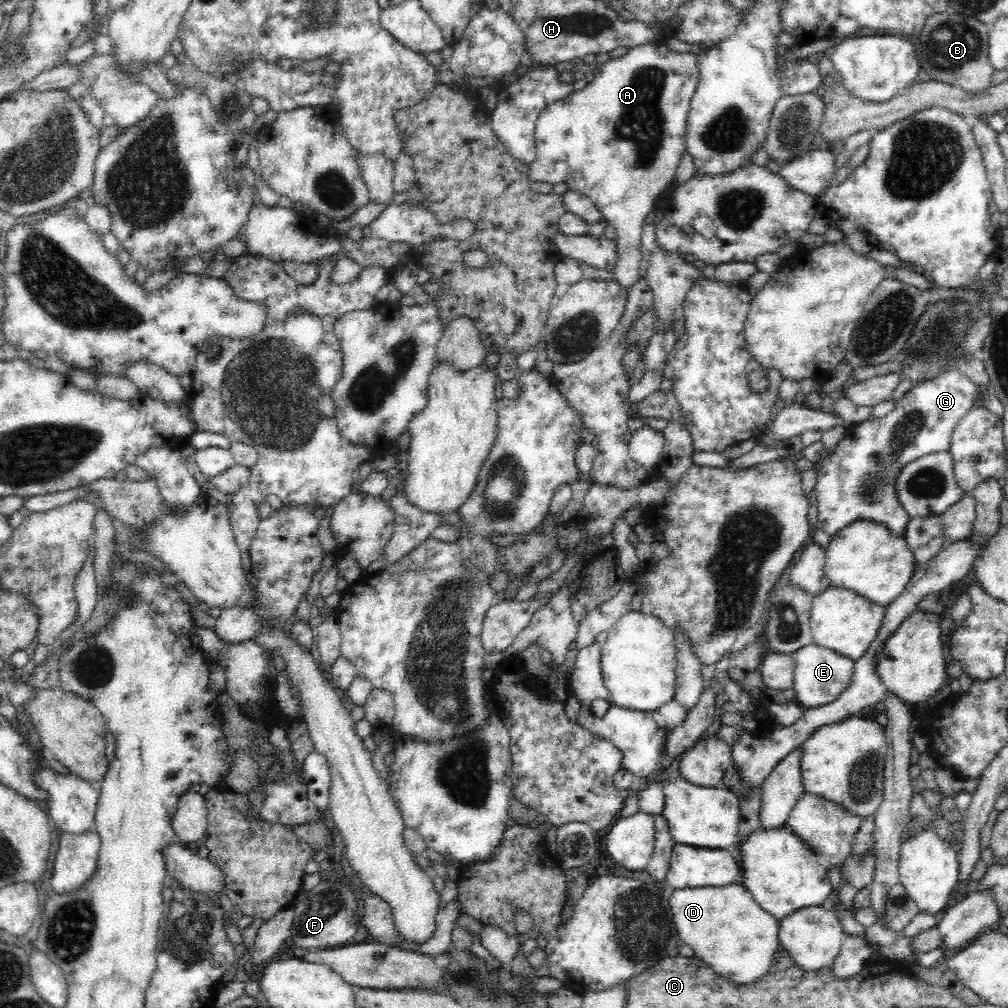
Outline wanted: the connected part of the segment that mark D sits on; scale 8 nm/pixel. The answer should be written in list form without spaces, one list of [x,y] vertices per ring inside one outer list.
[[[740,882],[726,886],[673,889],[667,894],[680,943],[688,944],[694,951],[693,956],[701,958],[720,976],[740,985],[754,982],[768,972],[778,950],[778,919],[766,912]]]

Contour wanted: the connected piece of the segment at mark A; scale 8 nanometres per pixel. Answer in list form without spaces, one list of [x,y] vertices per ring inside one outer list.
[[[663,40],[656,43],[648,43],[642,46],[636,46],[628,50],[628,53],[622,58],[615,60],[609,59],[605,64],[598,65],[594,71],[595,78],[582,91],[574,91],[558,102],[550,104],[540,114],[535,126],[535,143],[537,146],[536,156],[529,164],[528,177],[530,182],[546,182],[553,186],[564,183],[568,186],[569,191],[580,192],[585,194],[603,214],[603,218],[616,229],[615,241],[618,245],[618,258],[613,273],[615,281],[620,287],[628,290],[639,279],[638,266],[640,266],[640,235],[644,226],[644,218],[648,212],[653,211],[654,203],[658,200],[660,194],[665,193],[668,187],[673,183],[676,171],[685,153],[685,130],[687,117],[689,114],[692,97],[700,84],[700,72],[698,69],[696,54],[686,52],[679,54],[671,52],[670,48],[665,45]]]

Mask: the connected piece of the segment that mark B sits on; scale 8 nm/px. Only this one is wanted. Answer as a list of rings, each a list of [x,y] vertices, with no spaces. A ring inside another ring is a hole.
[[[946,10],[928,18],[922,29],[922,36],[915,40],[915,42],[920,44],[920,48],[922,48],[917,58],[926,79],[940,82],[953,88],[960,88],[967,93],[979,93],[990,90],[994,86],[992,81],[994,67],[992,67],[992,62],[990,62],[988,55],[990,46],[989,28],[989,26],[975,18],[970,18],[951,10]]]

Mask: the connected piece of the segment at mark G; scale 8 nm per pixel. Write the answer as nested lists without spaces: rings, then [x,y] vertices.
[[[951,367],[933,379],[912,384],[908,392],[893,402],[892,412],[888,412],[884,418],[869,417],[854,426],[846,427],[845,437],[838,443],[832,455],[822,460],[822,465],[817,470],[815,487],[818,522],[815,529],[822,529],[830,536],[835,536],[852,522],[862,518],[886,524],[892,533],[903,536],[909,517],[896,497],[894,482],[908,462],[926,454],[948,451],[955,426],[960,422],[960,418],[972,410],[974,398],[977,396],[976,388],[962,369]]]

